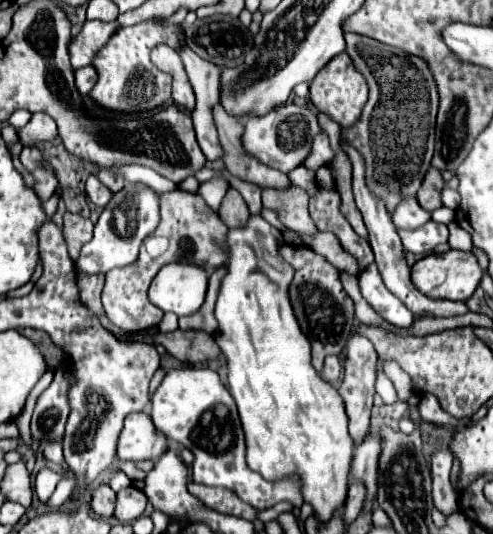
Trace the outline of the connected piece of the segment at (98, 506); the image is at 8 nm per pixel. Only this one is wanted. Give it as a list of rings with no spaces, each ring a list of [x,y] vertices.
[[[106,483],[94,489],[94,493],[92,493],[92,511],[96,515],[112,517],[114,503],[116,503],[116,493]]]

